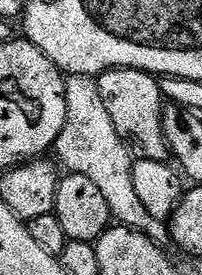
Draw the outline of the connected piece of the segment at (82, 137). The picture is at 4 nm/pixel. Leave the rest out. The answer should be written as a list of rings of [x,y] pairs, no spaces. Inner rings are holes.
[[[67,76],[65,86],[65,126],[61,130],[59,140],[53,149],[59,155],[58,163],[68,173],[85,174],[89,182],[94,182],[97,190],[108,203],[112,217],[122,227],[132,228],[145,234],[155,244],[166,245],[169,240],[169,228],[164,221],[153,218],[145,206],[137,199],[133,187],[133,157],[125,146],[121,134],[113,126],[113,118],[109,118],[109,110],[105,110],[105,102],[101,98],[99,82],[93,76]]]

